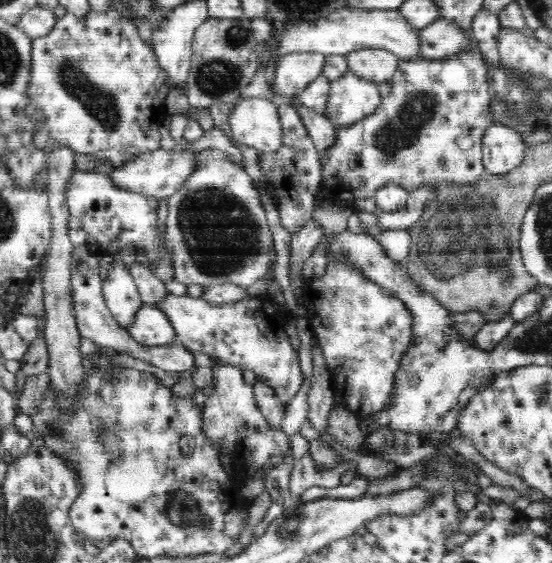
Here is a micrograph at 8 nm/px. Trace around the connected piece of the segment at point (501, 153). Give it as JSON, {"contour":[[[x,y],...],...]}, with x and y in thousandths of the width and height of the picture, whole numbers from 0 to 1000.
{"contour":[[[908,218],[888,220],[873,259],[879,307],[911,309],[938,297],[955,265],[944,236]]]}

